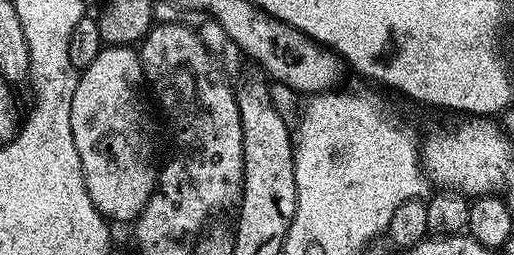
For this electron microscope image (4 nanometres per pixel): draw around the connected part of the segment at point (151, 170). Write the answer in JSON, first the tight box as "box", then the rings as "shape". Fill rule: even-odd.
{"box":[70,46,158,221],"shape":[[[132,46],[123,47],[103,47],[100,49],[98,58],[90,62],[79,73],[80,81],[74,90],[74,102],[70,102],[70,130],[74,130],[74,146],[78,146],[78,158],[82,158],[82,174],[86,182],[86,190],[90,194],[90,202],[98,209],[101,216],[109,221],[129,220],[135,221],[141,210],[146,206],[146,202],[156,191],[158,183],[158,163],[156,164],[156,120],[152,117],[152,112],[148,109],[148,104],[144,101],[144,92],[146,96],[146,81],[144,79],[144,67],[140,61],[139,51]]]}

